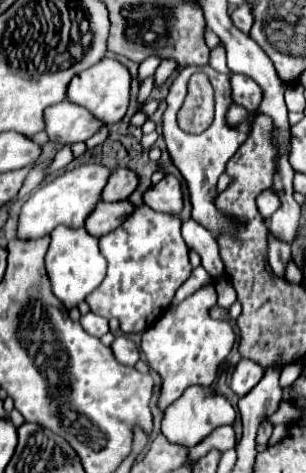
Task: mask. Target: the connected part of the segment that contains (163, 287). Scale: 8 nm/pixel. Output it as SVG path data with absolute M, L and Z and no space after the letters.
M136 207L120 227L100 237L100 253L108 261L108 273L86 297L90 311L106 319L116 317L124 333L148 329L170 307L174 293L192 273L180 225L176 215L160 215L152 209Z

